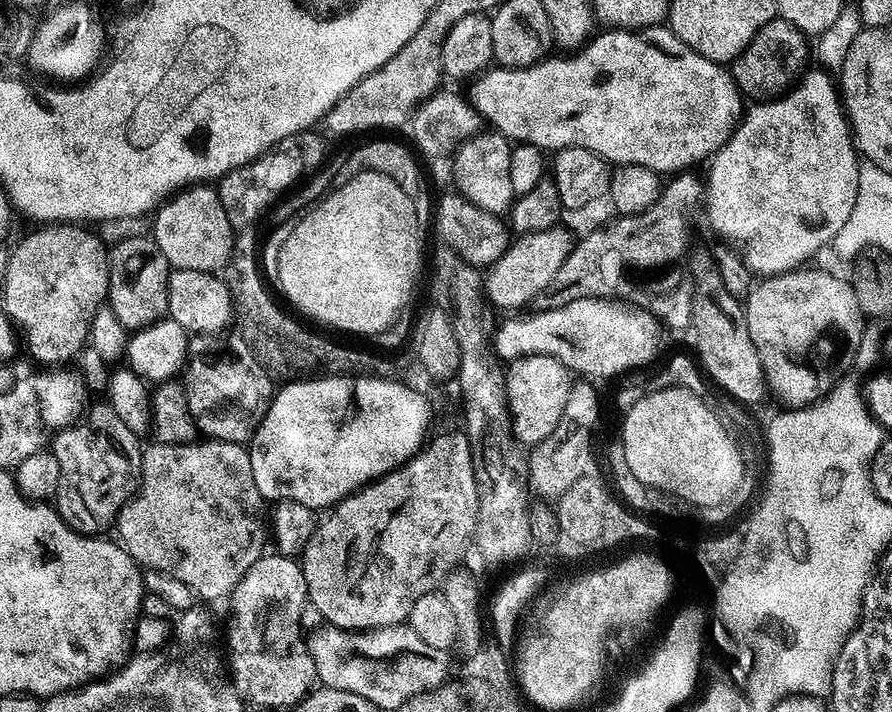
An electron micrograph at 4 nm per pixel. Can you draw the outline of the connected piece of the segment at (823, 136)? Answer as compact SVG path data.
M805 71L800 79L788 89L787 92L769 98L763 102L751 105L752 109L743 113L742 119L732 131L732 136L721 146L716 155L711 157L712 169L706 175L706 212L708 208L708 224L720 235L721 241L727 242L735 248L744 259L751 272L757 277L780 276L784 272L797 271L809 263L808 260L815 252L820 252L831 245L832 240L846 226L846 220L850 218L850 212L854 210L854 202L858 198L858 170L862 160L858 155L858 149L852 139L852 128L848 125L848 117L844 111L842 97L838 91L838 84L827 71Z

